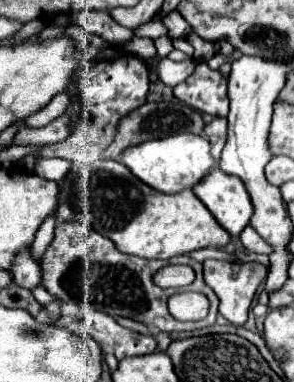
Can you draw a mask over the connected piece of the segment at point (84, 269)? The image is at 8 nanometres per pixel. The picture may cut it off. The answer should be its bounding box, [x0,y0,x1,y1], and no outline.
[40,221,218,331]

